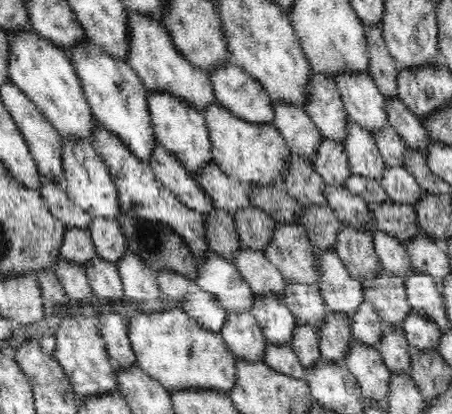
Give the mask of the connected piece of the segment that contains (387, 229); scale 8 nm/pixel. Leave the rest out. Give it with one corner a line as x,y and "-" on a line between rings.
391,200
383,204
371,202
370,211
374,216
376,230
396,237
401,244
409,241
409,237
422,233
414,205
396,203

